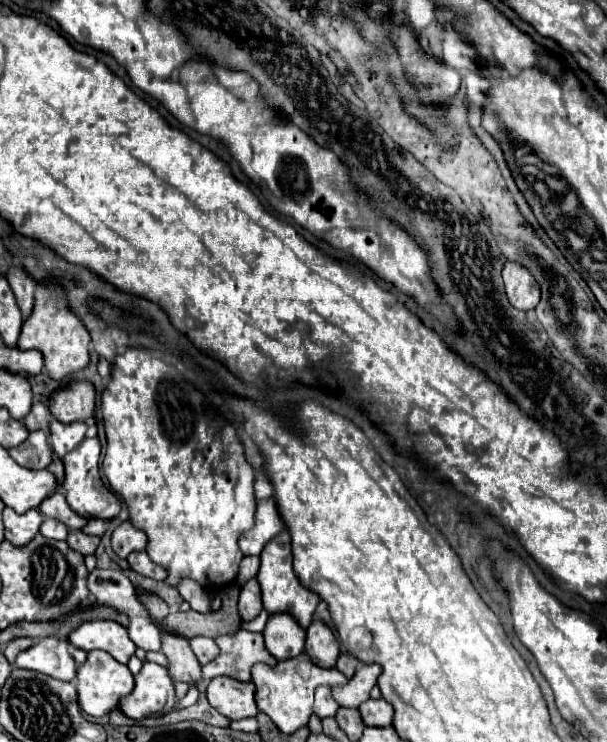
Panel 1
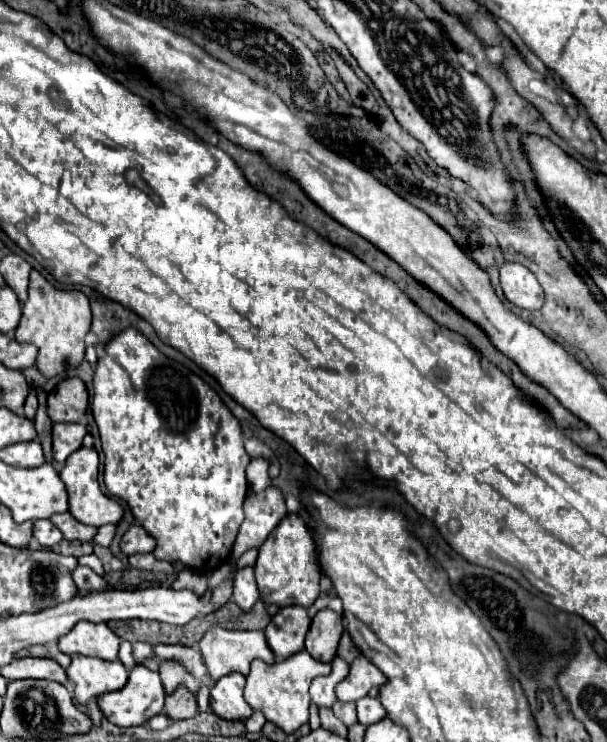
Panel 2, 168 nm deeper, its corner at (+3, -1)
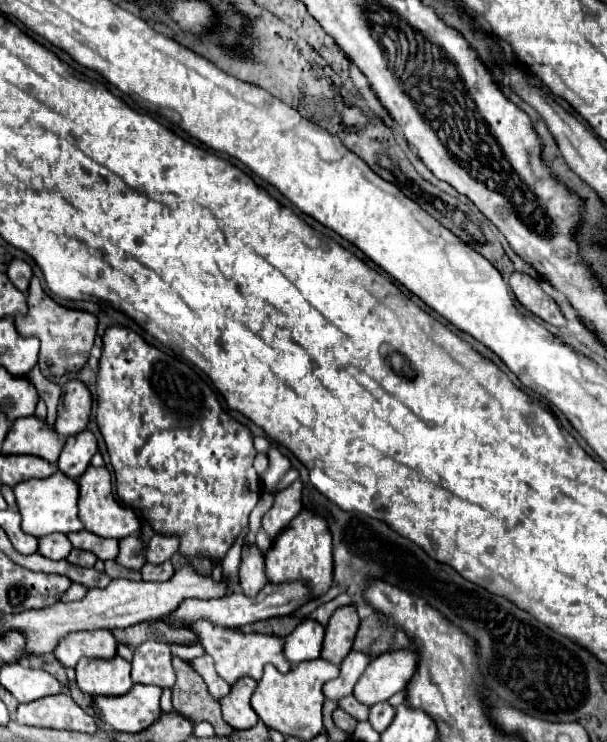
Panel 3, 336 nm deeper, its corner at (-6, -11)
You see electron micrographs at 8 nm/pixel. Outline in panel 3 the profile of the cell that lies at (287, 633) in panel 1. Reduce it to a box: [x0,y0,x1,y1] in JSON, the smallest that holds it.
[285,620,325,664]

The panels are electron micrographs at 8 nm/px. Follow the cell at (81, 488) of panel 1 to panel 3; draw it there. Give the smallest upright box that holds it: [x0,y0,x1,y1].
[79,466,141,540]

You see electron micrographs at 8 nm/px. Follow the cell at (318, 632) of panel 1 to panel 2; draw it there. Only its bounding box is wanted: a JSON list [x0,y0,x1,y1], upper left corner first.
[306,608,344,664]

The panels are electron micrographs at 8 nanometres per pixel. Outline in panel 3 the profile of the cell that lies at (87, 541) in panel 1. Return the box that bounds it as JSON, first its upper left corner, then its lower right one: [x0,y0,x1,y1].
[67,550,97,568]

